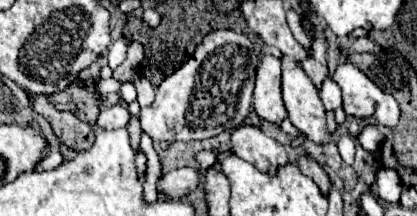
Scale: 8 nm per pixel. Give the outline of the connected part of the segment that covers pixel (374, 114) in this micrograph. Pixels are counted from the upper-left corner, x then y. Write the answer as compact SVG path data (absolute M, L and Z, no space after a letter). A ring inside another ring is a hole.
M340 64L332 80L342 90L344 112L356 118L376 118L378 124L394 128L400 118L400 106L392 94L384 94L354 64Z

